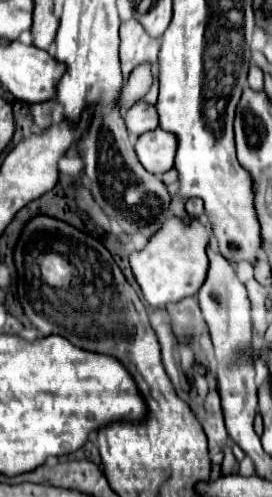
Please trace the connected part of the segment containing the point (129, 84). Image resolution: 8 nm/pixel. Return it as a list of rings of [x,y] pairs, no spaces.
[[[140,63],[138,67],[134,67],[120,89],[118,109],[130,109],[136,101],[142,101],[142,97],[150,91],[152,81],[154,81],[152,63]]]

